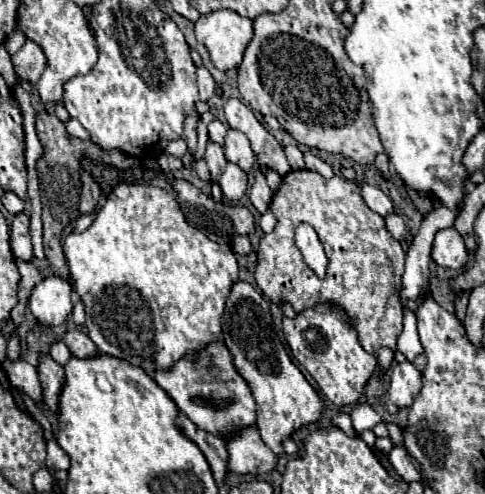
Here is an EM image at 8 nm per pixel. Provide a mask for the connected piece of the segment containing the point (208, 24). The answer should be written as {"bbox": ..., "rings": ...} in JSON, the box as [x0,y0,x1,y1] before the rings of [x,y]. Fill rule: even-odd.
{"bbox":[196,9,252,71],"rings":[[[230,9],[212,11],[196,21],[196,39],[204,43],[220,71],[236,69],[252,39],[252,21]]]}

